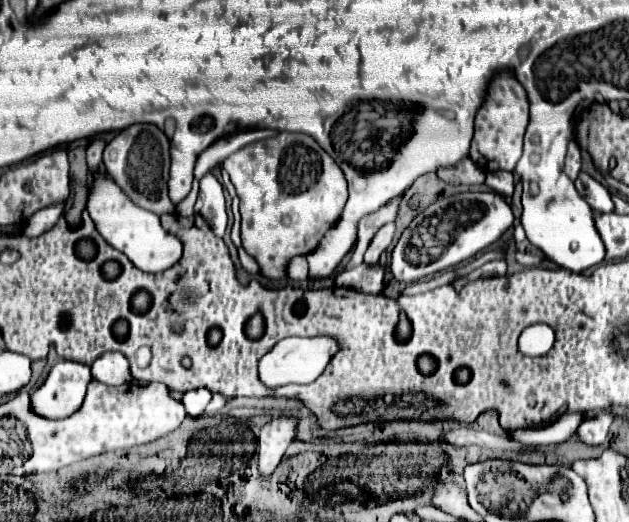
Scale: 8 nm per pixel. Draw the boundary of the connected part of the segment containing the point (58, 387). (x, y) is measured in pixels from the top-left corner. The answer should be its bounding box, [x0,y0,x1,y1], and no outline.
[31,361,91,419]

